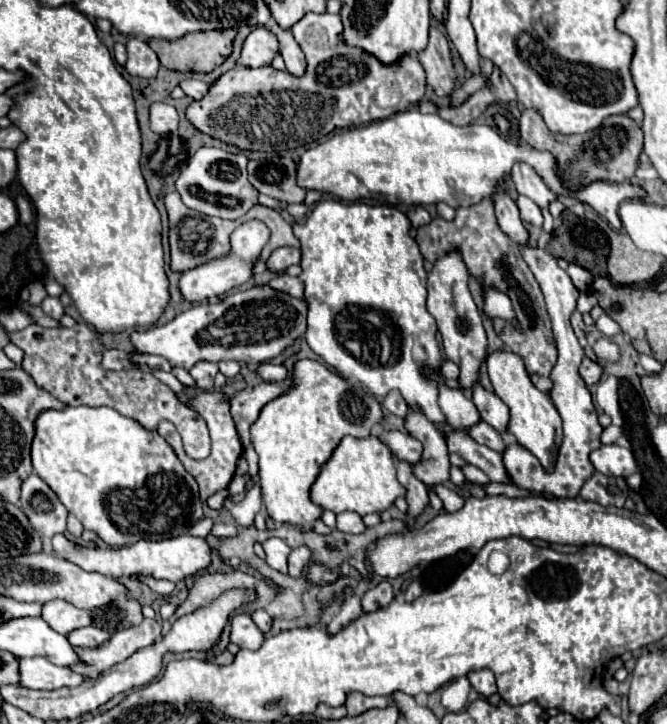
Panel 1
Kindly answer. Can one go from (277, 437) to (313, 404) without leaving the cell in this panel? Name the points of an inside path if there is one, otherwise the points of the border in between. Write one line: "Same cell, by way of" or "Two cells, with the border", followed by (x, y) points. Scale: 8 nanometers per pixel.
Same cell, by way of (282, 426)

